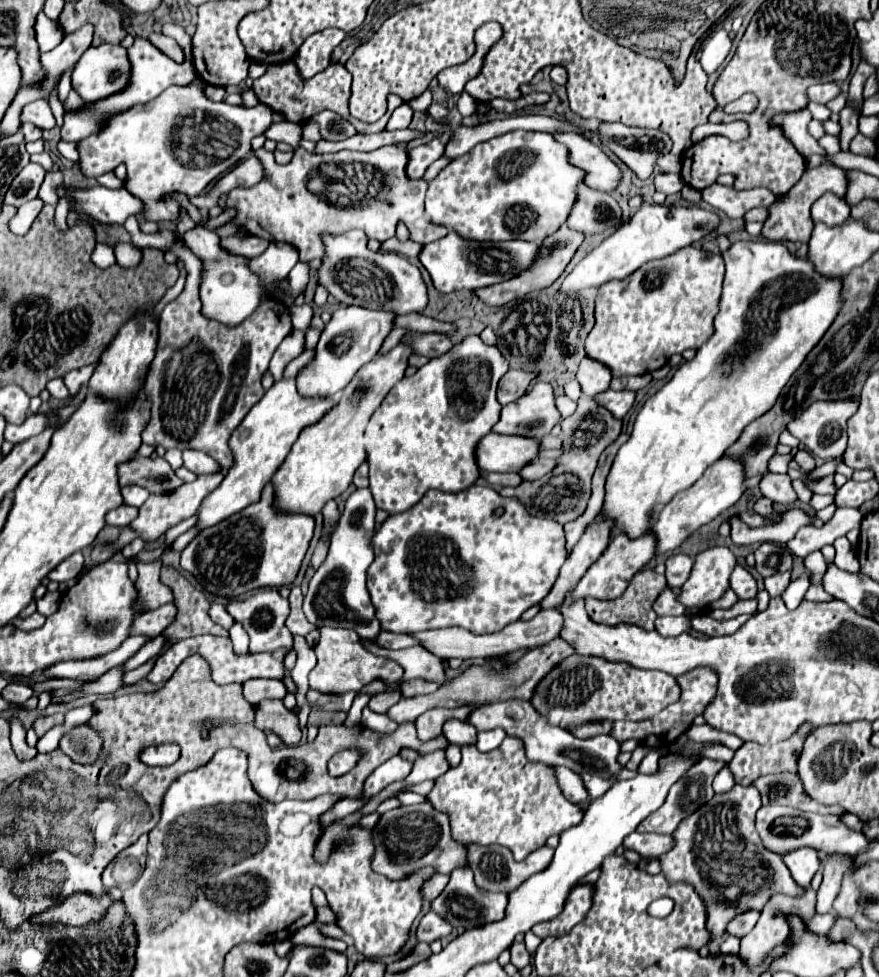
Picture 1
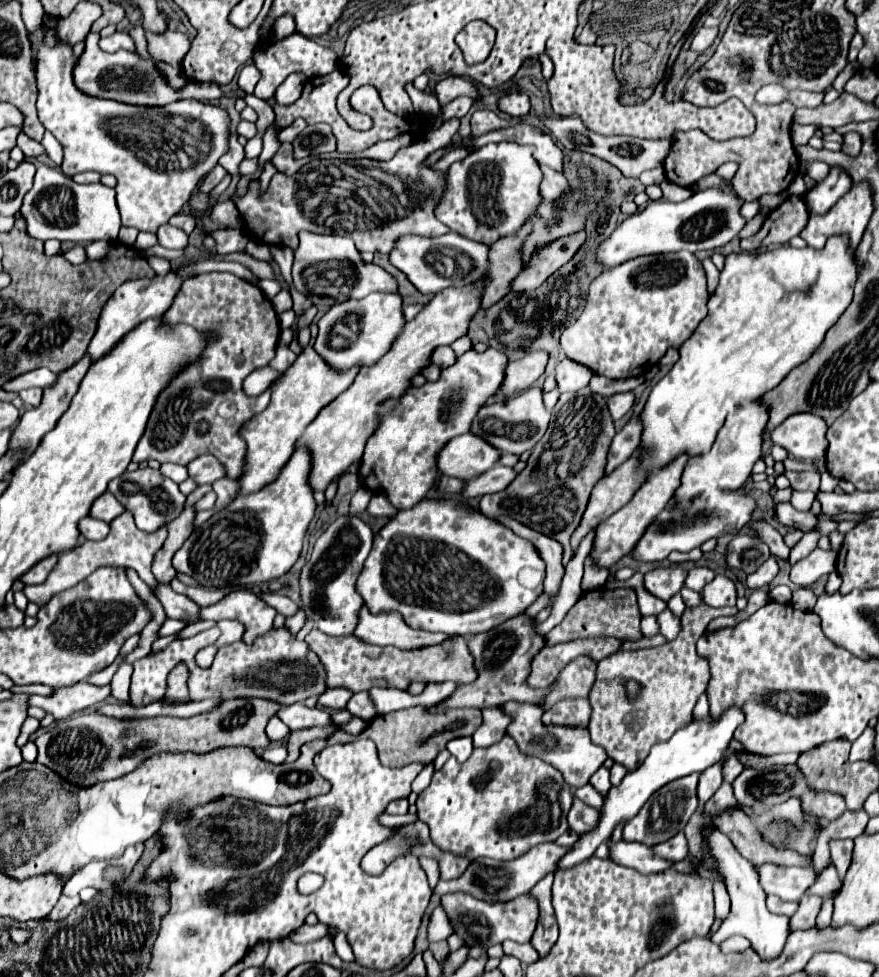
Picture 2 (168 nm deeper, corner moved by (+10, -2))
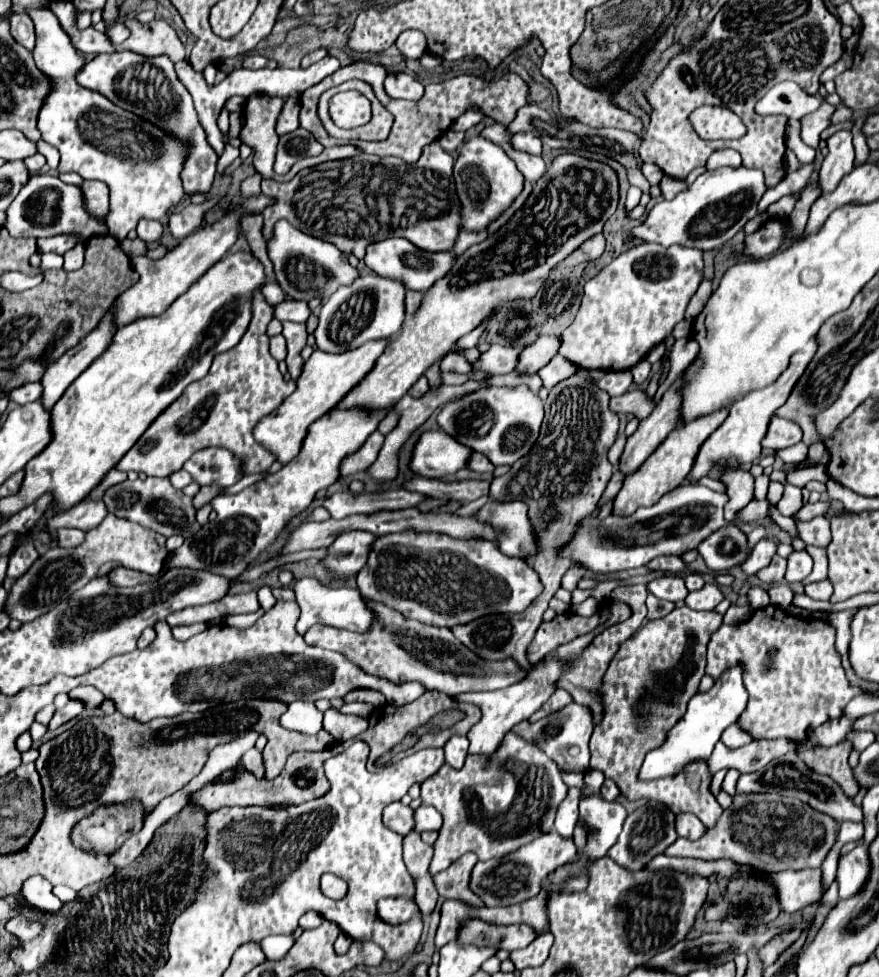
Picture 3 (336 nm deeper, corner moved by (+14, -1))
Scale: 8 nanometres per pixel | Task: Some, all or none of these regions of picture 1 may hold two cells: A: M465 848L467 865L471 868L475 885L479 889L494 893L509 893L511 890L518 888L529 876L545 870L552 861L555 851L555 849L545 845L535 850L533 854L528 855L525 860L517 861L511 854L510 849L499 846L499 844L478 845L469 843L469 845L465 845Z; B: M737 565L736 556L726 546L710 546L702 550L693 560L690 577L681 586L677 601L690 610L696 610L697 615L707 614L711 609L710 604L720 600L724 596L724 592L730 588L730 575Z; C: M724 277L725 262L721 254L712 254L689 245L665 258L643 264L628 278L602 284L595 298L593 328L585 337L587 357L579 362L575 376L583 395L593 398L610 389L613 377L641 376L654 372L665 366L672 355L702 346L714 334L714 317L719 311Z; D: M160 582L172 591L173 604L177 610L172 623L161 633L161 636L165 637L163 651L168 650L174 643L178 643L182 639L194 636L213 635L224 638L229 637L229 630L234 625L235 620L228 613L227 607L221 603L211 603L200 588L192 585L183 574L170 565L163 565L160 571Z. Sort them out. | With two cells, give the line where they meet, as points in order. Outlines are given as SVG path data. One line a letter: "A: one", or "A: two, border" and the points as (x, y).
A: one
B: one
C: two, border (587, 357), (589, 356), (605, 365), (613, 376)
D: two, border (211, 603), (208, 610), (209, 616), (228, 631)

